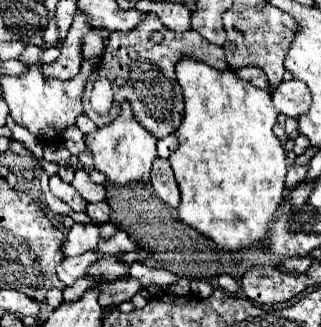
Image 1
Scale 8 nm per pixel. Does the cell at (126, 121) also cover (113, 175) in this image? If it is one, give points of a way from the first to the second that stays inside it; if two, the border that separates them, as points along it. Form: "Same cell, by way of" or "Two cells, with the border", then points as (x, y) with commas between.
Same cell, by way of (124, 148)

